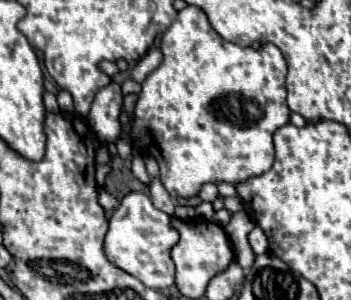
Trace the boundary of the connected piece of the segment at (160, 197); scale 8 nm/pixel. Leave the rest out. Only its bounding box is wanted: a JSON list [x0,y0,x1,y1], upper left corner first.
[149,179,175,215]

